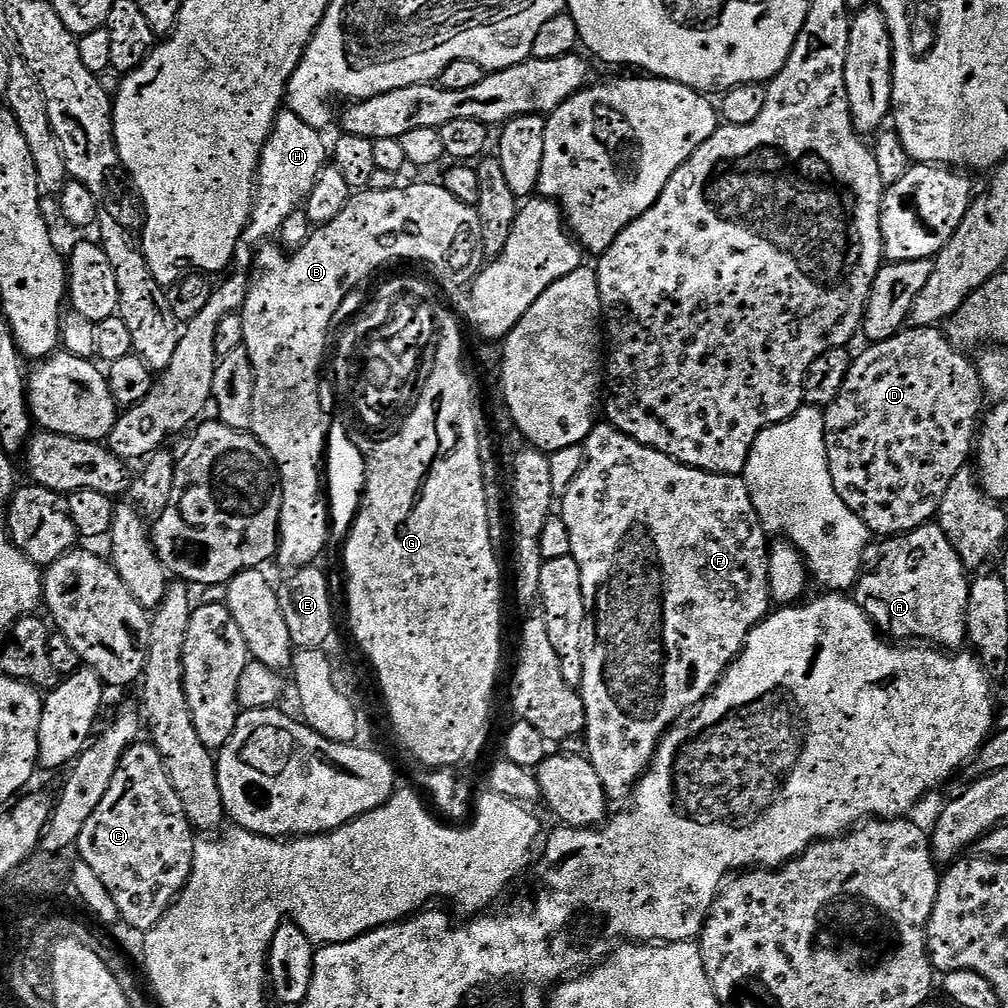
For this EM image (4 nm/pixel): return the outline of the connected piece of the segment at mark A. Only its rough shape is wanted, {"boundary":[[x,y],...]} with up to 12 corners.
{"boundary":[[939,525],[887,537],[854,599],[896,642],[963,649],[970,576]]}

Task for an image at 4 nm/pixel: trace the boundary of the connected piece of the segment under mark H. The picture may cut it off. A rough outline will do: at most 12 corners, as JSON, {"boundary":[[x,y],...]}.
{"boundary":[[277,116],[232,255],[249,269],[328,162],[319,129]]}

